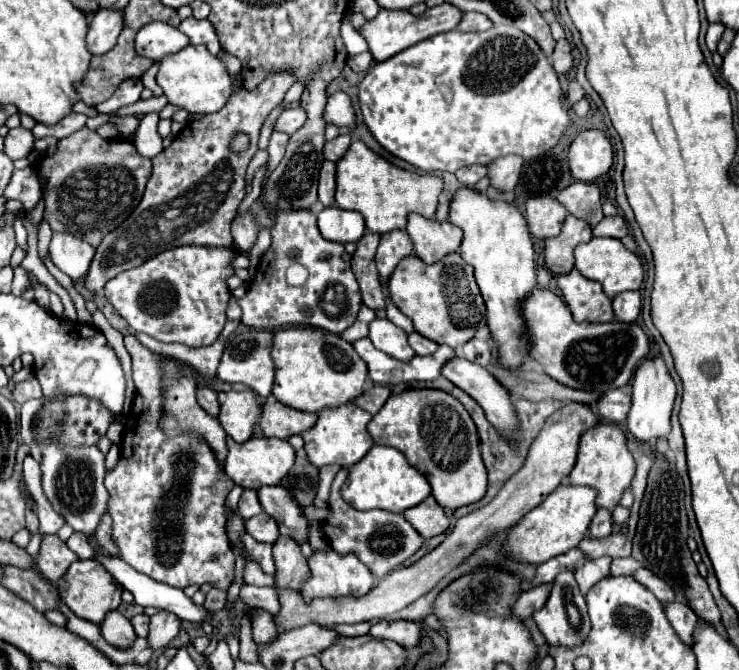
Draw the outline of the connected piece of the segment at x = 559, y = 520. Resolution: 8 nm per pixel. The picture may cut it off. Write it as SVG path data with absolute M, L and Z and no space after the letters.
M562 483L554 493L550 493L536 509L532 509L524 519L520 519L506 541L508 551L516 561L524 563L544 563L556 555L562 555L574 547L588 535L590 523L598 511L596 507L596 491L592 487L580 487Z

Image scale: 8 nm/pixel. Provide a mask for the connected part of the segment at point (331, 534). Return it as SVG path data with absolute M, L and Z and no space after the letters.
M342 469L332 483L330 489L330 499L328 499L328 517L322 521L322 533L328 545L338 551L338 553L354 553L370 571L376 579L386 577L390 571L400 567L408 557L412 557L420 547L422 547L422 537L416 533L416 529L404 519L402 513L392 513L392 511L358 511L352 509L342 497L340 497L340 487L346 479L348 471Z

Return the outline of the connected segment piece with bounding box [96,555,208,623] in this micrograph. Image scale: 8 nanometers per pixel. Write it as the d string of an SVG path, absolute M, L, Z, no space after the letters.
M98 557L96 559L112 573L112 577L134 595L134 601L142 607L162 607L170 613L176 613L180 619L186 621L198 621L202 623L208 611L204 607L196 607L190 597L182 593L182 589L164 585L164 583L152 583L146 575L140 575L138 571L132 571L128 563L124 563L118 557Z

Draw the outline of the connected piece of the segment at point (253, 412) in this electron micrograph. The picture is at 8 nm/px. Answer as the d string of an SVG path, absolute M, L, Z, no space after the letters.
M228 391L218 393L220 413L218 421L224 431L236 441L244 443L252 437L256 417L260 413L260 403L254 391Z

